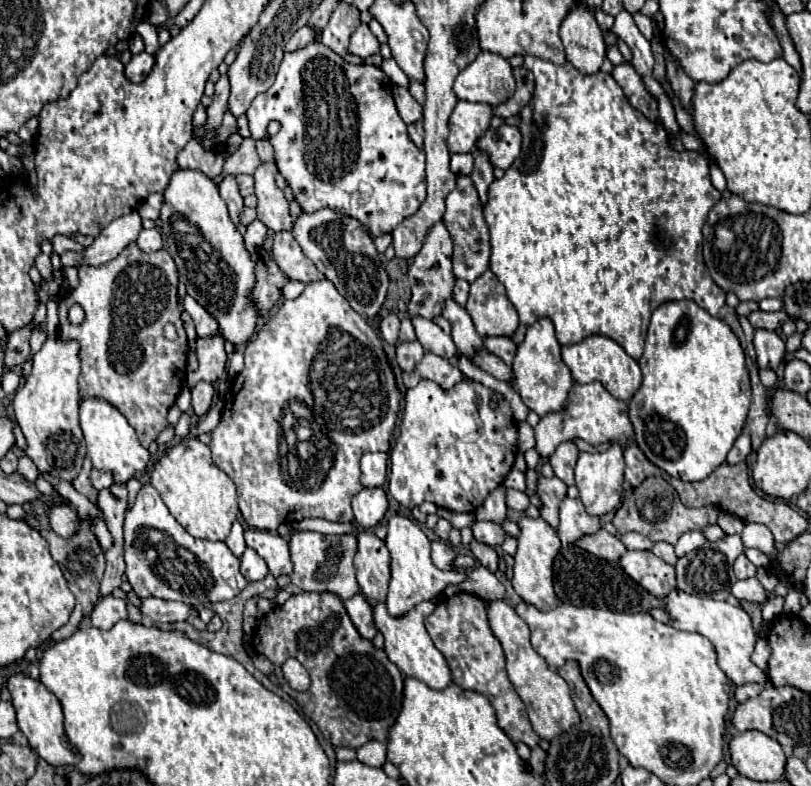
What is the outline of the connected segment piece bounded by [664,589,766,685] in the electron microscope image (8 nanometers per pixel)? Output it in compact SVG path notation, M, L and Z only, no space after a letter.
M680 589L670 591L664 597L664 611L670 617L670 625L678 631L690 631L690 633L700 633L706 637L716 651L716 661L720 669L726 673L726 677L734 685L744 685L744 683L764 683L766 675L762 669L758 669L752 661L750 655L754 651L756 635L752 629L752 621L746 615L742 607L734 607L728 601L714 601L710 597L696 597L690 593L684 593Z

